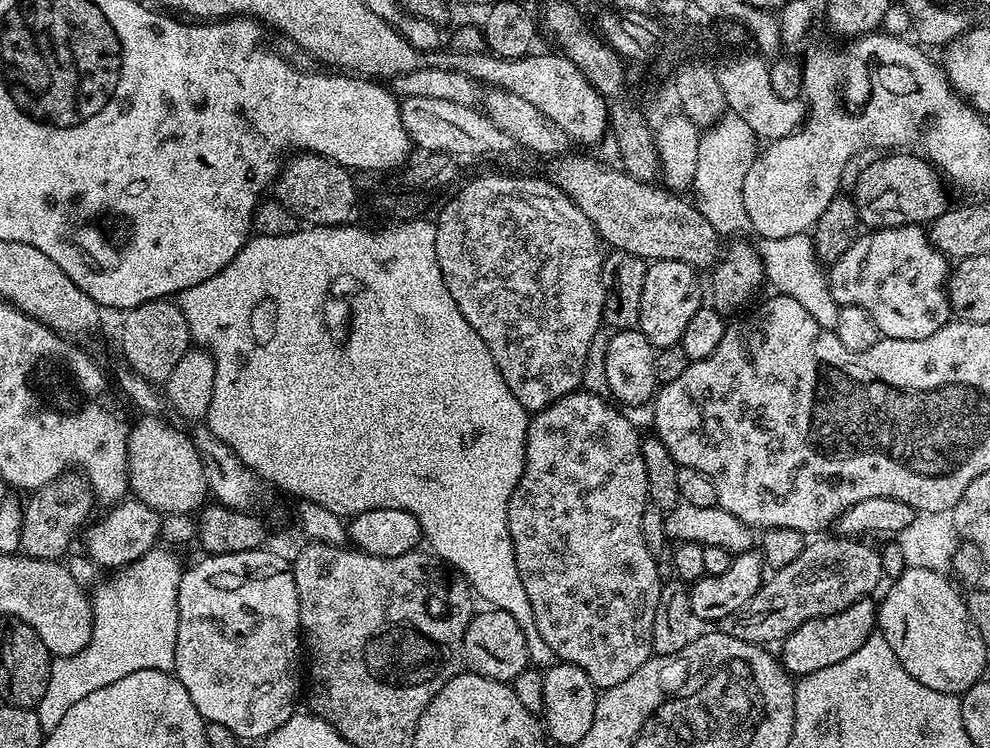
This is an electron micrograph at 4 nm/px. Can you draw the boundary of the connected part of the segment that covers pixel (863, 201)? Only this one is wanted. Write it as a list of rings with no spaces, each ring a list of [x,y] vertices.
[[[904,150],[881,156],[884,156],[881,160],[872,160],[861,170],[856,189],[850,192],[865,229],[897,228],[903,224],[927,226],[948,209],[949,189],[945,177],[935,164],[928,163],[923,155],[909,154]]]

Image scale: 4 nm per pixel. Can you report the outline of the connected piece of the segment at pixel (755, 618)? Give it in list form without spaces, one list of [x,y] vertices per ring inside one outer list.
[[[816,538],[813,542],[805,543],[802,554],[798,554],[798,558],[794,558],[794,562],[790,562],[790,566],[785,568],[777,568],[765,579],[764,585],[758,590],[758,594],[754,594],[754,598],[750,598],[750,602],[746,602],[746,606],[742,606],[742,610],[734,610],[734,614],[730,614],[725,620],[719,621],[719,631],[730,634],[730,638],[738,638],[747,644],[758,644],[761,646],[772,646],[772,643],[783,642],[790,634],[794,634],[794,630],[798,630],[798,626],[802,626],[802,622],[810,622],[814,618],[822,618],[830,614],[838,614],[838,610],[846,610],[846,606],[850,606],[854,602],[871,597],[872,591],[879,586],[880,580],[884,576],[882,562],[880,561],[880,552],[875,548],[872,549],[870,545],[864,544],[868,542],[861,542],[856,538],[835,538],[836,540],[820,540],[824,538]]]

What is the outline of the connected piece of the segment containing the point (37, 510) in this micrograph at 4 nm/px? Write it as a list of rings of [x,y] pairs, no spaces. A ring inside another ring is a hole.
[[[69,470],[57,480],[35,489],[29,500],[23,501],[21,544],[23,555],[39,560],[60,560],[63,552],[72,544],[76,528],[83,529],[89,523],[94,497],[92,487],[79,471]]]

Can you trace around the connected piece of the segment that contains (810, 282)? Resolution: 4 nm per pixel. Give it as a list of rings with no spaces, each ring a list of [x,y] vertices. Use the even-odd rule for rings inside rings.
[[[808,232],[780,238],[780,244],[764,244],[764,257],[761,261],[767,283],[776,284],[775,291],[779,295],[794,298],[794,302],[806,306],[806,311],[814,318],[814,322],[818,322],[820,328],[836,329],[838,310],[842,305],[836,301],[834,294],[830,294],[828,273],[816,256],[814,242]]]

